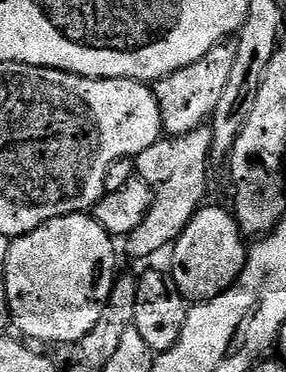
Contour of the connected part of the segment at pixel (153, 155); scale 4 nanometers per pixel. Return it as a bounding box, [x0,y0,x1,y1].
[126,126,213,260]

